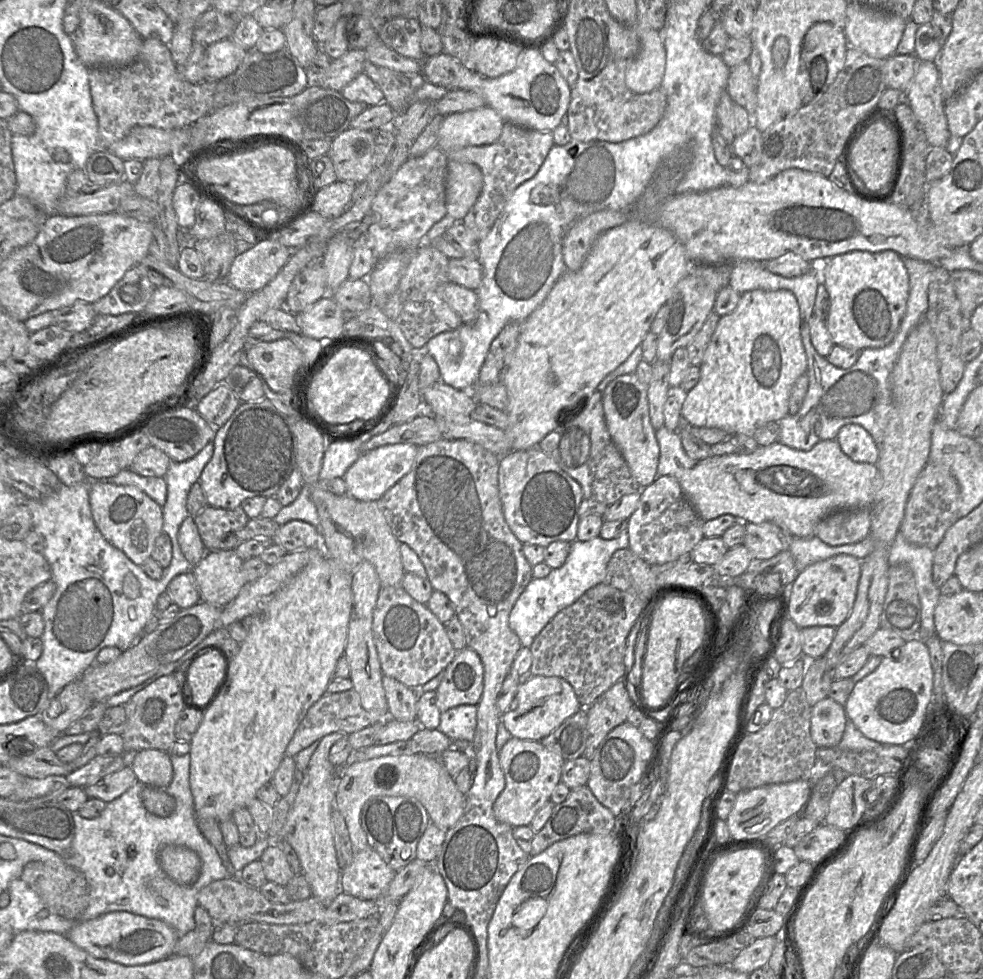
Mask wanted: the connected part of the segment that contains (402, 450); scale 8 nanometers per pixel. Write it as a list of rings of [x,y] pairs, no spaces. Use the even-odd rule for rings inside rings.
[[[410,443],[389,444],[362,453],[342,477],[347,486],[348,495],[360,501],[378,502],[388,489],[410,471],[418,447]]]

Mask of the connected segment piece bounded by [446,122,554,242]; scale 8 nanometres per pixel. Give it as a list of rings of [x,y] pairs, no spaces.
[[[504,122],[501,135],[494,143],[460,147],[446,153],[449,161],[473,163],[482,172],[481,193],[461,221],[477,242],[488,235],[514,190],[536,174],[553,145],[551,131],[538,131]]]

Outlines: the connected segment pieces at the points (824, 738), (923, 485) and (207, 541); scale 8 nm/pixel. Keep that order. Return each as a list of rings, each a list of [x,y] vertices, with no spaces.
[[[829,697],[811,709],[810,735],[817,748],[838,747],[846,726],[845,707]]]
[[[926,464],[917,477],[904,511],[900,533],[909,543],[935,550],[957,519],[959,487],[944,466]]]
[[[207,505],[193,519],[206,550],[215,550],[223,536],[243,528],[249,521],[241,506],[223,509]]]

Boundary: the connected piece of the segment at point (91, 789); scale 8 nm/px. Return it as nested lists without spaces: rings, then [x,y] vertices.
[[[130,766],[108,774],[95,784],[82,787],[89,798],[99,798],[109,803],[126,792],[136,781],[136,774]]]

